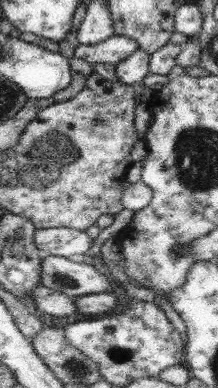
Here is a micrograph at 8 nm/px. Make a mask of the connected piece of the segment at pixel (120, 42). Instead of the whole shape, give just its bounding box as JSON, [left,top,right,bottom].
[75,35,138,66]

